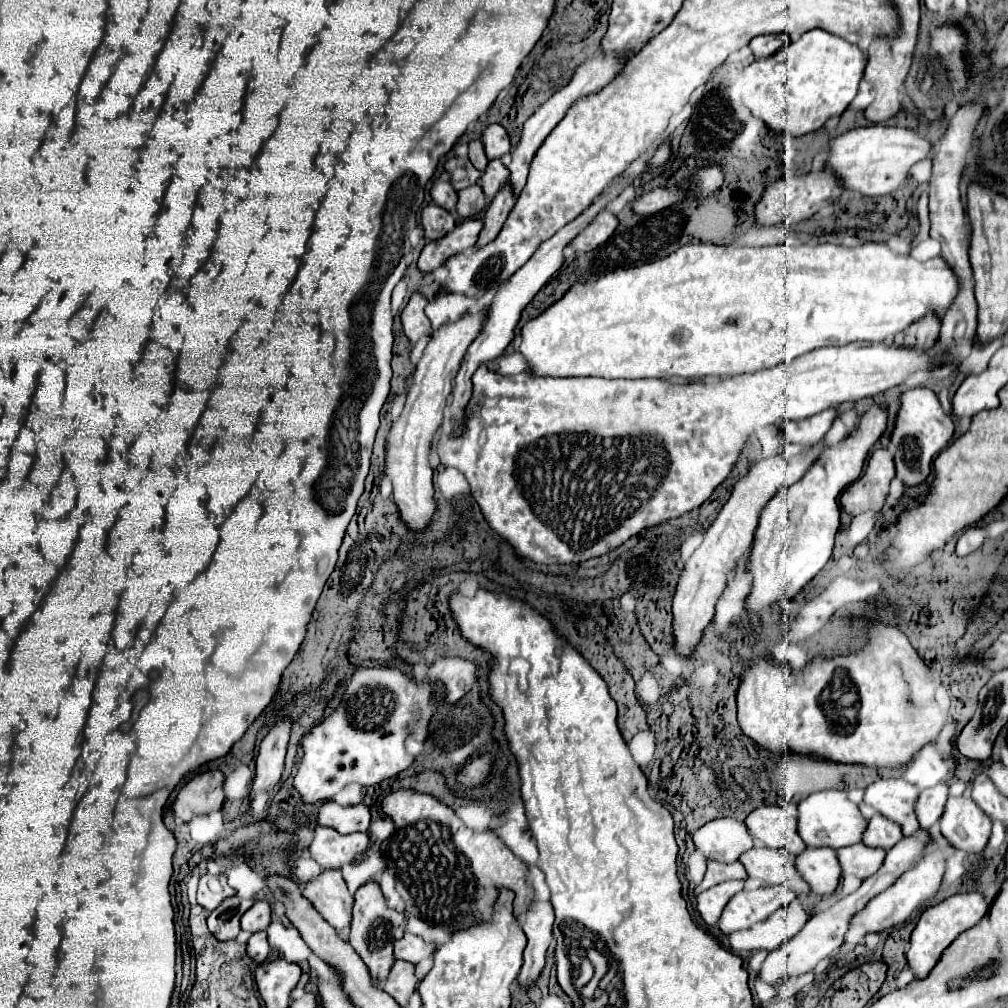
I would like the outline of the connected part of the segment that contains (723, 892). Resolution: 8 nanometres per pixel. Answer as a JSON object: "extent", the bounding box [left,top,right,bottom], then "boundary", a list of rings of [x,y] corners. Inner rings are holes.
{"extent":[697,880,745,926],"boundary":[[[729,880],[725,884],[717,884],[717,886],[701,892],[697,896],[697,910],[699,910],[701,918],[703,918],[703,922],[707,926],[715,926],[721,912],[723,912],[723,908],[727,906],[727,902],[737,892],[741,892],[743,886],[745,886],[745,882],[741,882],[741,880],[733,880],[733,882]]]}

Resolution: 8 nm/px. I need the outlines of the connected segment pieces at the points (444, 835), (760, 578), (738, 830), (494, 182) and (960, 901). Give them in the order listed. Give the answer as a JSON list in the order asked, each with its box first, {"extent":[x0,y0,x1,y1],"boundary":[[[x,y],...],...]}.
[{"extent":[381,788,531,934],"boundary":[[[409,788],[387,794],[381,810],[395,824],[395,832],[383,842],[385,870],[395,876],[397,892],[407,902],[409,914],[453,934],[489,916],[499,886],[515,892],[515,916],[525,912],[525,902],[531,894],[525,882],[527,866],[491,830],[479,832],[465,826],[463,820],[435,796]]]},{"extent":[745,406,887,620],"boundary":[[[873,406],[859,416],[859,422],[849,436],[845,436],[837,444],[825,442],[821,456],[813,462],[813,466],[799,482],[781,488],[775,498],[771,498],[765,512],[761,514],[753,550],[749,556],[753,588],[745,600],[745,620],[755,618],[761,608],[779,602],[783,596],[793,598],[827,564],[827,560],[831,558],[835,534],[841,524],[839,498],[843,490],[861,476],[865,458],[875,442],[883,436],[885,428],[887,406]]]},{"extent":[693,818,753,862],"boundary":[[[717,818],[701,826],[693,834],[693,842],[707,860],[733,862],[743,852],[753,848],[753,838],[747,826],[735,818]]]},{"extent":[481,160,509,202],"boundary":[[[491,160],[487,164],[487,170],[481,176],[481,188],[483,188],[489,202],[493,200],[495,192],[499,192],[501,184],[505,184],[507,178],[509,178],[509,170],[503,166],[501,160]]]},{"extent":[907,892,989,978],"boundary":[[[979,892],[955,894],[955,896],[939,902],[937,906],[927,908],[917,920],[917,926],[911,934],[911,948],[909,948],[909,954],[907,954],[909,966],[915,972],[915,978],[925,978],[931,972],[931,968],[941,960],[941,954],[953,944],[953,940],[961,932],[979,924],[981,918],[987,914],[987,910],[989,910],[989,906],[987,906],[983,894],[979,894]]]}]

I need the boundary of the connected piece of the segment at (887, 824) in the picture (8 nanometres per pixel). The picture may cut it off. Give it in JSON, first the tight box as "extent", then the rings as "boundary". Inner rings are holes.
{"extent":[863,814,903,850],"boundary":[[[875,814],[869,820],[869,826],[867,826],[865,836],[863,836],[863,844],[873,846],[873,848],[891,850],[901,838],[903,838],[903,832],[901,832],[901,826],[897,822],[887,820],[881,814]]]}

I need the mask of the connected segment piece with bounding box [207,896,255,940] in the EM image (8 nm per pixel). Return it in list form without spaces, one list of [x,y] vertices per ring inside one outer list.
[[[231,896],[223,900],[207,918],[209,930],[217,940],[233,940],[239,934],[239,920],[241,916],[253,906],[253,900],[245,900],[239,896]]]

